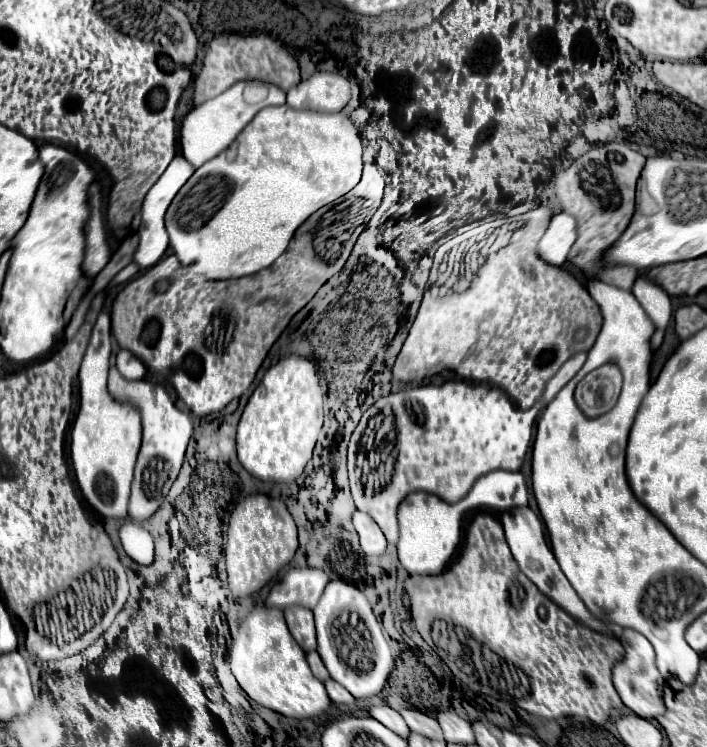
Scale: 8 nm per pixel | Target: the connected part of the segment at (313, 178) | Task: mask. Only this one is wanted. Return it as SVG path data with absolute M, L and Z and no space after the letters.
M287 104L283 106L269 106L263 108L245 128L243 132L237 136L235 140L235 148L237 148L237 158L233 162L229 162L225 156L217 156L209 162L205 162L201 168L195 170L195 174L187 180L187 184L177 192L175 200L171 202L167 214L165 214L165 228L169 232L169 246L173 250L173 254L179 258L179 262L189 268L191 272L195 272L197 276L203 276L207 280L229 280L229 278L241 278L241 276L249 276L255 274L263 268L269 268L289 246L289 240L293 238L295 230L319 208L323 208L325 204L331 204L335 200L339 200L341 196L345 196L349 190L353 190L359 180L361 180L361 170L363 170L363 162L361 162L361 138L357 128L353 126L353 122L337 112L337 114L327 114L327 112L311 112L311 110L293 110Z

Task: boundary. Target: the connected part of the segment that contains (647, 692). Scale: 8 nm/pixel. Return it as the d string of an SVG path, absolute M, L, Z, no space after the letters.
M625 630L621 636L621 642L625 648L625 658L621 662L617 662L613 668L613 684L615 684L623 704L629 710L633 710L637 716L647 718L647 720L665 714L662 687L666 681L654 665L655 652L651 642L635 630Z

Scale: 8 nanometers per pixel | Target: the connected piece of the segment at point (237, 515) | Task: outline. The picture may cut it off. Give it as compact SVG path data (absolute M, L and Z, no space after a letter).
M265 494L243 498L231 512L227 542L223 550L227 562L229 590L239 598L259 592L285 564L293 560L295 550L297 550L297 526L283 502L269 498Z

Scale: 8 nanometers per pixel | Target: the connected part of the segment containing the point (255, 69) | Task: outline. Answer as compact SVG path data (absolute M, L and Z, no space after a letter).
M237 34L225 36L225 38L215 38L209 46L209 52L203 60L203 68L199 76L195 78L195 96L193 102L201 104L207 98L215 98L223 90L231 88L235 82L241 80L261 80L279 86L281 90L289 90L291 86L297 86L301 82L299 78L299 64L297 60L271 36L257 34L257 36L247 36L241 38Z

